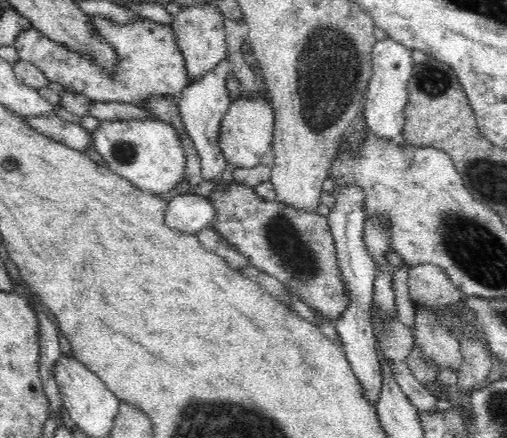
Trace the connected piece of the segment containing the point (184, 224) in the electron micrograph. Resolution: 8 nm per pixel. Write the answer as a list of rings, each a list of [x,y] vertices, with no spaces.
[[[183,194],[173,198],[165,211],[165,224],[173,229],[195,235],[201,229],[211,229],[217,208],[205,197]]]

